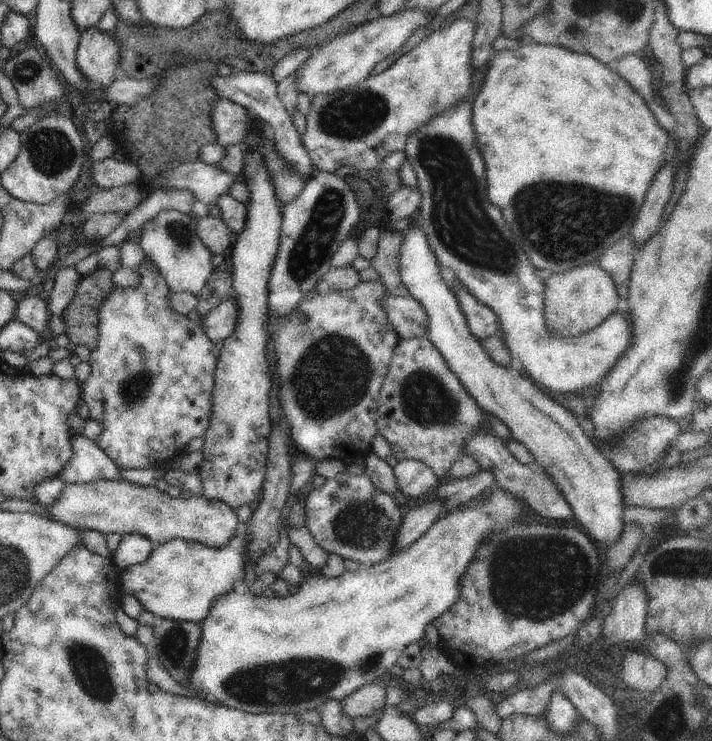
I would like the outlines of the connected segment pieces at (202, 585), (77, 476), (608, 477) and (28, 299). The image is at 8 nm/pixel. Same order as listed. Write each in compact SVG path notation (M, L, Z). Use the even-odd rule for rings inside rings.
M242 525L223 549L211 549L201 543L174 539L158 544L147 561L132 565L120 573L120 594L136 598L144 610L160 619L202 622L216 597L232 591L234 582L243 580L244 557L247 557L249 535Z
M82 435L72 437L73 457L59 478L67 484L88 484L100 479L122 479L118 466L93 440Z
M414 228L410 231L404 231L405 236L400 255L401 277L404 284L408 287L410 294L426 309L429 318L429 336L428 340L434 343L434 346L443 354L450 370L456 374L458 380L465 386L465 389L474 397L478 406L485 414L496 416L508 430L511 438L518 440L528 449L528 452L534 456L535 467L543 469L543 472L556 482L564 498L568 500L576 520L600 542L614 542L620 536L622 528L622 506L620 506L620 474L612 468L612 464L596 452L594 444L590 438L582 432L582 428L576 424L576 420L570 416L570 412L554 402L554 399L541 392L536 382L530 378L524 370L513 364L508 369L498 366L482 348L482 345L474 338L469 331L469 326L465 321L464 313L459 307L459 302L454 296L452 288L446 284L444 276L441 274L439 264L436 264L434 254L430 253L428 239L422 228Z
M32 291L17 302L15 317L40 334L48 328L51 318L48 311L45 294L41 291Z

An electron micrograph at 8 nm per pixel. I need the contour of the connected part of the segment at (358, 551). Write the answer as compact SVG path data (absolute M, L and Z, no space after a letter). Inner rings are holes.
M340 473L336 478L326 481L320 489L311 491L305 500L305 524L315 541L327 552L336 553L344 560L358 562L361 568L370 567L392 556L391 544L404 514L405 509L391 495L372 485L371 480L364 474Z

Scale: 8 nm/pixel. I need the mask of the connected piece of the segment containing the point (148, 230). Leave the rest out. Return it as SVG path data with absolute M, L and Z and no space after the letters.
M162 210L141 226L140 248L157 267L172 291L188 291L196 296L216 270L210 263L213 254L197 235L197 220L177 210Z

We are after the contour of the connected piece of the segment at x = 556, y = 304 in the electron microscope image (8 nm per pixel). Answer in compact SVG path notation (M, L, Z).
M595 263L554 273L545 281L544 320L546 330L557 339L579 337L602 324L610 314L620 309L621 298L610 275Z

